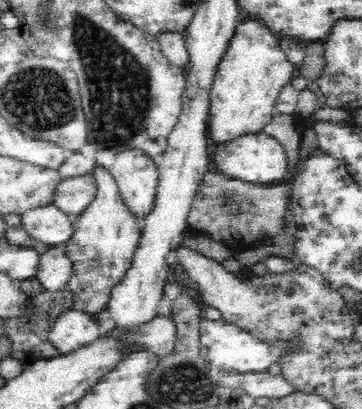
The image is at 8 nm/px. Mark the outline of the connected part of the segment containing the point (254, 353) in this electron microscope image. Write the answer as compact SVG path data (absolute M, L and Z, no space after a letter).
M203 317L200 321L200 344L201 357L212 370L259 373L268 370L273 363L281 361L285 355L299 353L303 341L301 341L301 335L295 335L293 339L285 339L285 341L276 339L274 342L265 342L265 340L257 339L253 332L237 327L223 318L211 321Z

